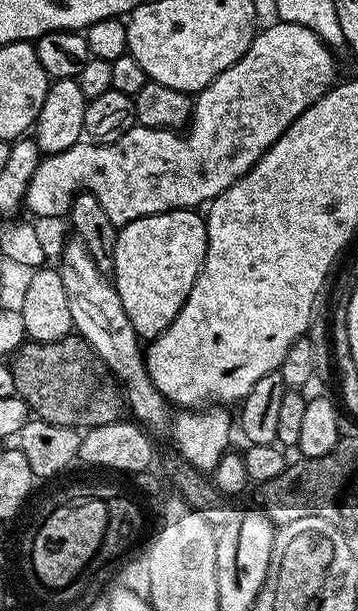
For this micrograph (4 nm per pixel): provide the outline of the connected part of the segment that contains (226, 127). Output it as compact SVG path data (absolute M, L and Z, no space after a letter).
M277 20L275 24L269 29L261 28L252 38L242 59L195 94L192 120L186 126L188 134L185 137L179 137L181 134L175 129L155 129L137 123L116 141L93 143L84 139L61 153L41 156L38 171L34 171L30 187L26 187L24 209L32 212L33 218L64 219L72 209L72 200L81 191L87 191L95 195L98 203L102 203L110 223L119 227L155 213L196 209L200 204L211 203L219 193L226 191L226 187L246 175L258 159L262 159L264 152L283 135L290 123L294 123L294 119L298 119L298 115L302 115L302 111L306 111L306 107L337 84L333 50L321 37L298 23Z

